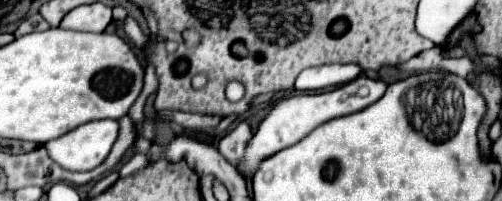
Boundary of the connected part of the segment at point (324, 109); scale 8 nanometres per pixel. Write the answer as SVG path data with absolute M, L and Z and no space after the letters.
M360 75L354 81L342 85L334 91L314 93L314 95L294 95L294 97L278 101L272 107L272 111L268 113L268 117L260 123L256 135L250 139L248 151L244 151L244 159L240 159L240 175L244 175L244 177L254 175L254 171L262 159L266 159L268 155L274 155L276 151L282 151L284 147L298 143L310 131L314 131L314 127L318 127L330 119L336 119L336 117L358 113L358 111L366 109L368 105L376 103L386 93L386 87L388 85L380 79L370 79L366 75Z

